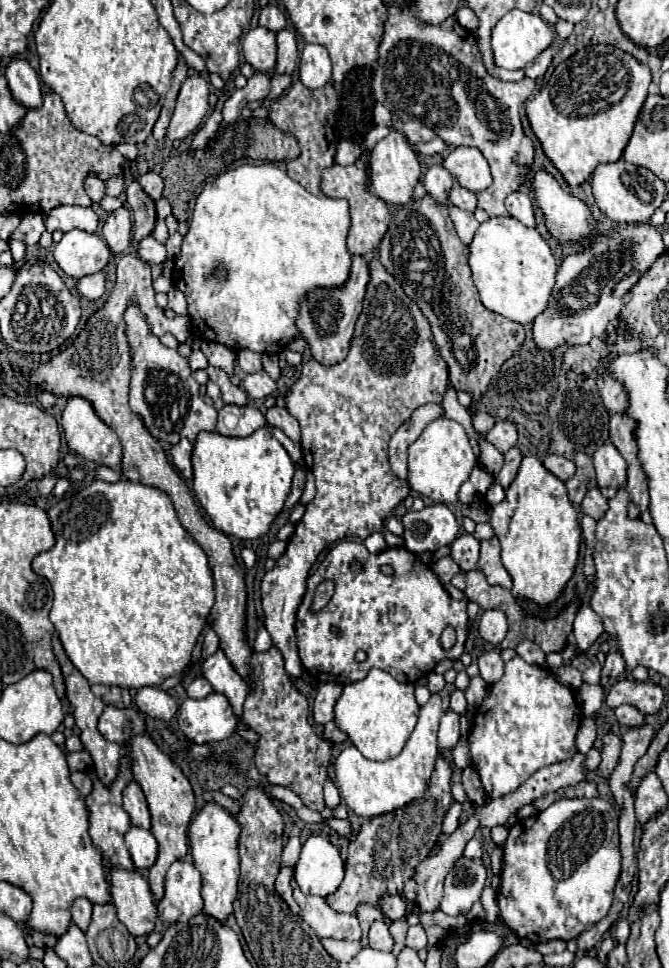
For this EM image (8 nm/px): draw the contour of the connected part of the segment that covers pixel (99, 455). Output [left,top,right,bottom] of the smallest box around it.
[63,396,121,468]

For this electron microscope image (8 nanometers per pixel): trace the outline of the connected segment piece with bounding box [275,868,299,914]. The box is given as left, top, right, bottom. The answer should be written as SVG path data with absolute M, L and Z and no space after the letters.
M281 868L277 880L275 880L275 890L279 892L279 896L289 904L289 908L299 914L299 906L293 900L293 890L291 890L291 868Z

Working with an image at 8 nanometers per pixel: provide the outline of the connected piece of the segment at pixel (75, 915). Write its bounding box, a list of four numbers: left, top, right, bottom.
[71,898,93,932]

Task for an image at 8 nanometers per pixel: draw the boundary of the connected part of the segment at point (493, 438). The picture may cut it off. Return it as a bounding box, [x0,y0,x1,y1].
[485,422,517,454]

